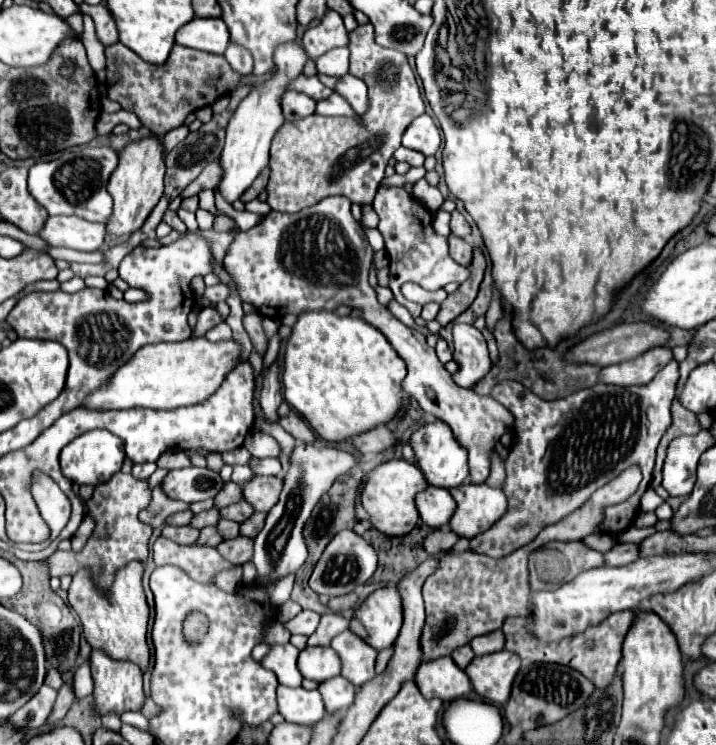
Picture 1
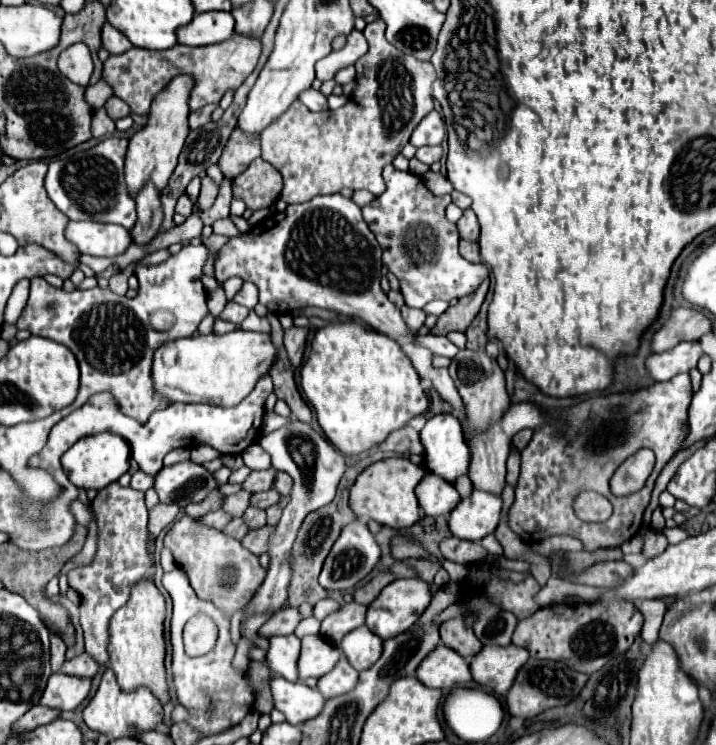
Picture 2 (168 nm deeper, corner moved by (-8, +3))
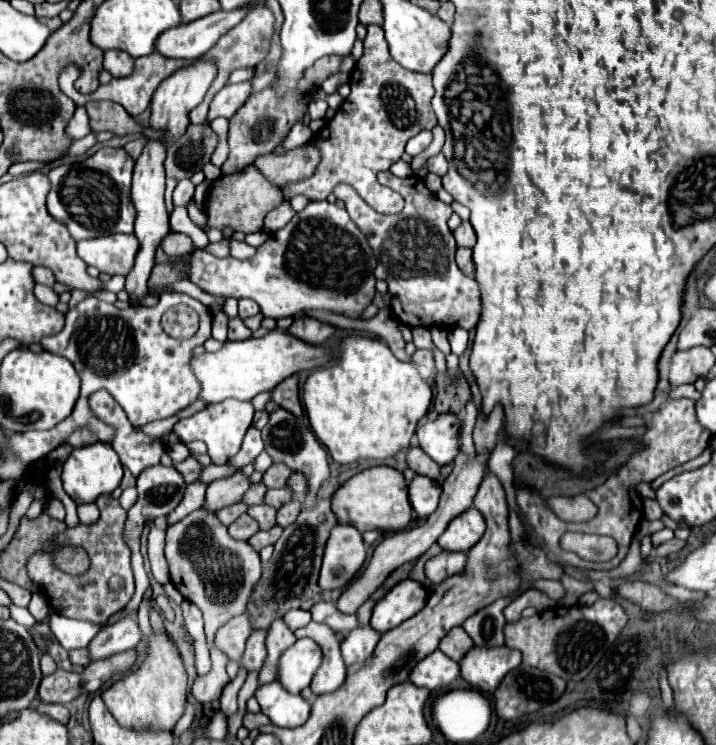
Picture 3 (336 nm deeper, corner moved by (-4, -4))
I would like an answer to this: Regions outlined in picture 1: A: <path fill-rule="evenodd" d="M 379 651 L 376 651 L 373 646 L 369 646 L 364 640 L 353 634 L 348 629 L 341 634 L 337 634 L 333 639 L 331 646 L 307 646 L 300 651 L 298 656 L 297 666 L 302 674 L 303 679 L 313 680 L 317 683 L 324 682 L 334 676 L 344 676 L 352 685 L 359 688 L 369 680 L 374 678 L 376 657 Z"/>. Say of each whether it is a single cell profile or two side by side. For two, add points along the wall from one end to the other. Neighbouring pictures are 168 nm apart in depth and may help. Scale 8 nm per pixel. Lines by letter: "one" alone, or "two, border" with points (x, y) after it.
A: two, border (331, 646), (340, 660), (341, 674)

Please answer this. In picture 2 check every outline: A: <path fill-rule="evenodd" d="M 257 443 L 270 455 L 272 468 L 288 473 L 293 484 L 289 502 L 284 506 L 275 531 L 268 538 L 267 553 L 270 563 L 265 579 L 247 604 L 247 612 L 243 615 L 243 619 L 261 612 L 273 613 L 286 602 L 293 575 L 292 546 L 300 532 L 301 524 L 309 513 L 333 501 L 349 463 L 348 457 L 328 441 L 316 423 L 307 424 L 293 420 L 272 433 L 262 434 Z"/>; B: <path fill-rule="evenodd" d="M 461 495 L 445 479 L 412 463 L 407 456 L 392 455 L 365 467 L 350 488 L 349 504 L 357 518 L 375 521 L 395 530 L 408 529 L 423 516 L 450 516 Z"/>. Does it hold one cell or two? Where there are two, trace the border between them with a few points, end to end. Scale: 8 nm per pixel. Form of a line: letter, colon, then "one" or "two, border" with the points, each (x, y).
A: one
B: two, border (427, 472), (414, 489), (423, 515)

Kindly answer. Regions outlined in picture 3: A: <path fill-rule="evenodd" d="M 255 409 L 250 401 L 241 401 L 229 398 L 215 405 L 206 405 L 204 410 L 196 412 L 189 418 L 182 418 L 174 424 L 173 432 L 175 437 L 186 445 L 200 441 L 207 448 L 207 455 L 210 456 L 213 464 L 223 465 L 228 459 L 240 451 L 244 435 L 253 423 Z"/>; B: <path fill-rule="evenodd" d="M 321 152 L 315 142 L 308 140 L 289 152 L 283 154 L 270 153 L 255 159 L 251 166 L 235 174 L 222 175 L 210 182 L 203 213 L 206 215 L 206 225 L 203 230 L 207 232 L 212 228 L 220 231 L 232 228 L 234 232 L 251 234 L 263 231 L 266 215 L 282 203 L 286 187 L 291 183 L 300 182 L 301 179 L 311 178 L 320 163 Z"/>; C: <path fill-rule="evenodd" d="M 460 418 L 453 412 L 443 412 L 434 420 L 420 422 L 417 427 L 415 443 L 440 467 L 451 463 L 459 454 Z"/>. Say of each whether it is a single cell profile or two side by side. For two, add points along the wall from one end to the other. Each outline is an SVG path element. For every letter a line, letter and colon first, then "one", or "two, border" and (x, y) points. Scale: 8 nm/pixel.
A: one
B: two, border (253, 165), (268, 180), (283, 192)
C: one

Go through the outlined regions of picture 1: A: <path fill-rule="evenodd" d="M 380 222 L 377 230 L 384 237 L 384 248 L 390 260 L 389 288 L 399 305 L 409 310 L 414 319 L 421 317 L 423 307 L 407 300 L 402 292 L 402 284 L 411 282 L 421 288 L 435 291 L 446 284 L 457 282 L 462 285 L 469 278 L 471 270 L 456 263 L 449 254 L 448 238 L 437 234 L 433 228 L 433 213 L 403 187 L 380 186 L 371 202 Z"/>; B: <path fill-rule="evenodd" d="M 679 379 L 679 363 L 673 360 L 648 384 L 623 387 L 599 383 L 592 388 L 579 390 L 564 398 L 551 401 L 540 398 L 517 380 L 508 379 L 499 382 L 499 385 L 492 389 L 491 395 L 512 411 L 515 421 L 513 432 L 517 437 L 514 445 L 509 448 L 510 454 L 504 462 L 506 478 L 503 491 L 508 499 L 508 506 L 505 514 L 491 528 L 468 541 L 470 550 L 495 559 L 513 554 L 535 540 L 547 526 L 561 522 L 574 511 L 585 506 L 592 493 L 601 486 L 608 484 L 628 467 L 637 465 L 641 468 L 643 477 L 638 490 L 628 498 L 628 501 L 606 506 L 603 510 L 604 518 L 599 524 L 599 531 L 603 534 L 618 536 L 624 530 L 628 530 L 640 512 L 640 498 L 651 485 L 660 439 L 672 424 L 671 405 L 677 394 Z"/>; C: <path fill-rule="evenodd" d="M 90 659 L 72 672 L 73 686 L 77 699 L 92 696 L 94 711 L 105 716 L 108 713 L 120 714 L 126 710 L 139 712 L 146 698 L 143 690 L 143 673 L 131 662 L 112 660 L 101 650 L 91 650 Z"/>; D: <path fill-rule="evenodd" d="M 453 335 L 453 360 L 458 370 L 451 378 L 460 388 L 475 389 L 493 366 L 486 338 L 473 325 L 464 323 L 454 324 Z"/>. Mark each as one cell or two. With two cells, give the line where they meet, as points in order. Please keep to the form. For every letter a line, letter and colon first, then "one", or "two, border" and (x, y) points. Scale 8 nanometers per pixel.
A: one
B: one
C: two, border (89, 660), (92, 679), (91, 694)
D: one

